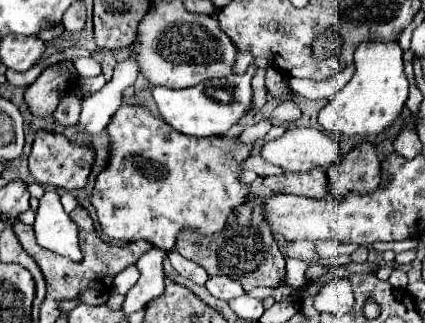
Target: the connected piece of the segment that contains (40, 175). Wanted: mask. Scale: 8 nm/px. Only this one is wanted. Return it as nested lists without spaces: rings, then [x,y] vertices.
[[[49,129],[37,131],[33,141],[33,151],[29,155],[29,169],[39,185],[79,191],[87,185],[87,177],[91,175],[93,163],[95,163],[95,151],[89,143],[81,143],[81,145],[71,143],[69,137],[61,131],[49,131]]]

